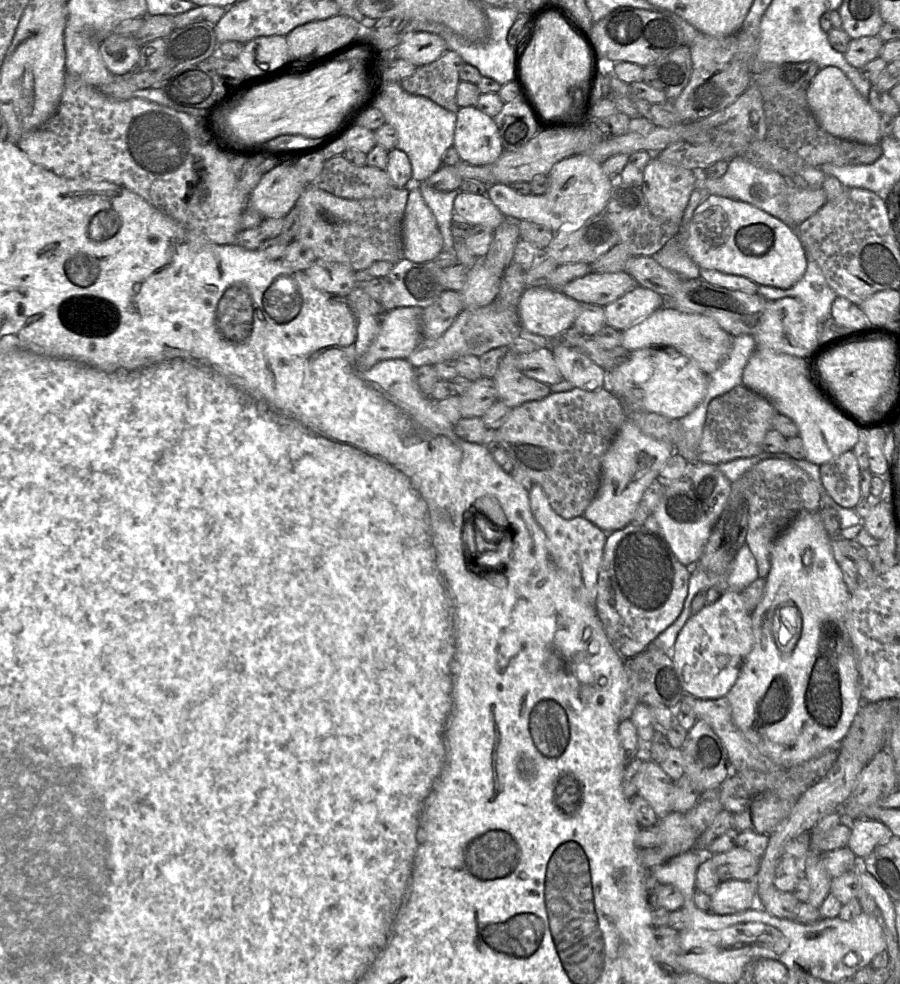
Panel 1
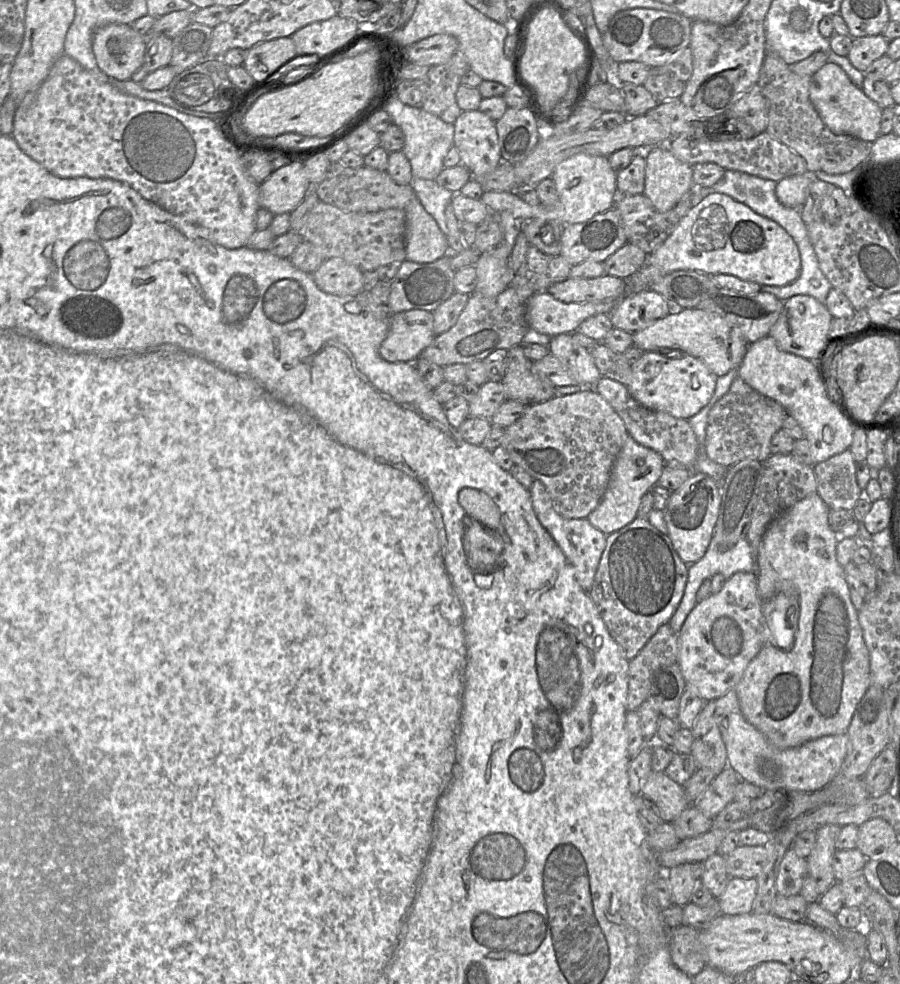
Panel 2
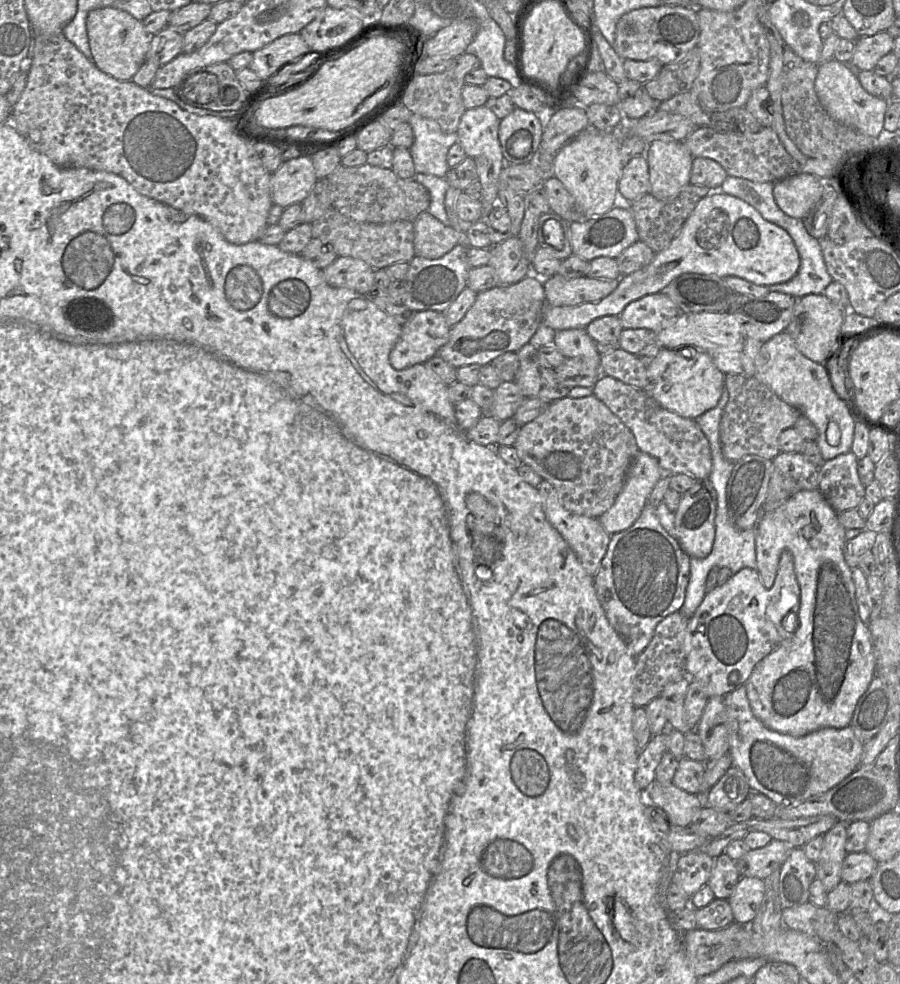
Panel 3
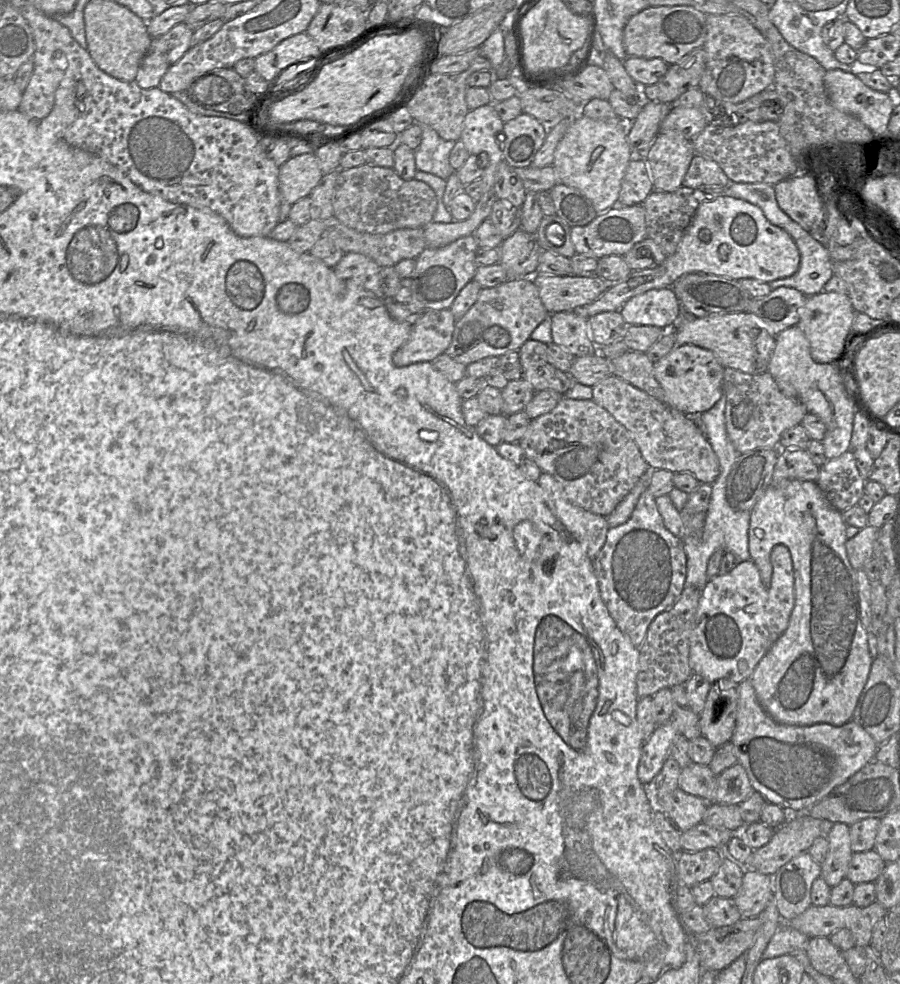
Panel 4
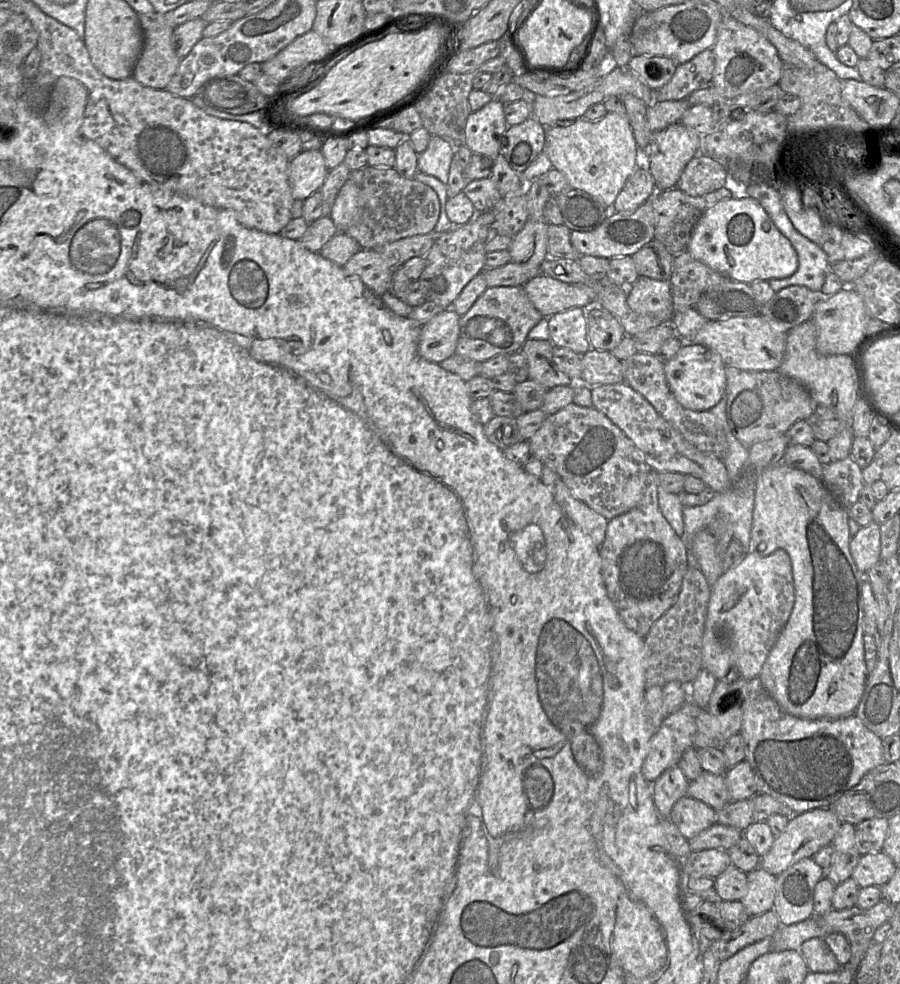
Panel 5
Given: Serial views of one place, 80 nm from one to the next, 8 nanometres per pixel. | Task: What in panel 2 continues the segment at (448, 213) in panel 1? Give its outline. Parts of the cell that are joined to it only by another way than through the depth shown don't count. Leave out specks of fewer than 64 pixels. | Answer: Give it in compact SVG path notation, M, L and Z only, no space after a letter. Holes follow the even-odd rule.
M413 178L410 185L425 210L434 217L442 232L447 236L445 209L456 193L440 186L435 180Z

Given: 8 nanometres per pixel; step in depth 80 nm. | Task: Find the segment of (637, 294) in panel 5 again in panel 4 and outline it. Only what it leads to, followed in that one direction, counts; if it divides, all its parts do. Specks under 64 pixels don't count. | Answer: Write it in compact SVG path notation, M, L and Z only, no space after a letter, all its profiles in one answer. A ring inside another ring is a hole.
M672 287L652 289L632 297L621 309L627 326L656 326L668 332L681 319L681 306Z

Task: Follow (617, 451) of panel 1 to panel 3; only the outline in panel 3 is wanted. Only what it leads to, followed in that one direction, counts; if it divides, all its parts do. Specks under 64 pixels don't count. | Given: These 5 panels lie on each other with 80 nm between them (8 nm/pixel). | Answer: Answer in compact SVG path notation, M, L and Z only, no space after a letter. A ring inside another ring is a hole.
M641 451L637 454L614 504L598 518L607 533L613 535L634 524L651 490L664 474L654 457Z

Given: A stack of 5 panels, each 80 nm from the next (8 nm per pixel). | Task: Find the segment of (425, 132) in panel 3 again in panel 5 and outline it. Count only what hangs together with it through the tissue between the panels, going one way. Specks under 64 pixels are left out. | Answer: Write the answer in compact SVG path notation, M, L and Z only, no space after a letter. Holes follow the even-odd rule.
M431 135L427 148L418 154L418 171L438 178L446 185L453 155L452 142L440 136Z

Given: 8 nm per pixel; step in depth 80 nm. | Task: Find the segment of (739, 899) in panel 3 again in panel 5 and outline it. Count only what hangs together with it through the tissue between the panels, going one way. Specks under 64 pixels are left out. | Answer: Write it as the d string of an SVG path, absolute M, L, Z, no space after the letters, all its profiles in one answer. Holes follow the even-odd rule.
M758 867L747 873L747 891L740 900L752 917L773 910L776 876Z

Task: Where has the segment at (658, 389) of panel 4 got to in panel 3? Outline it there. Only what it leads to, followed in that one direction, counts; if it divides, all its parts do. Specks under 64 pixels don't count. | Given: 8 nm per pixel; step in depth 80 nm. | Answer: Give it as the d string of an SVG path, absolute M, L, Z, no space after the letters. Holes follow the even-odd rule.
M616 348L600 357L603 375L615 378L634 388L646 391L649 385L647 366L635 355Z

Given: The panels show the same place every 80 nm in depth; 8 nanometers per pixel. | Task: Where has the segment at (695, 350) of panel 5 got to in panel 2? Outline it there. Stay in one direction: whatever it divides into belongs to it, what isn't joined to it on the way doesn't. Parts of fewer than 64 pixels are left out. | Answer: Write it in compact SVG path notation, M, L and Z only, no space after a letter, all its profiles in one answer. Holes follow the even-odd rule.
M645 351L631 368L632 376L627 387L637 402L648 409L666 412L675 418L686 420L709 403L718 378L702 360L673 351Z

